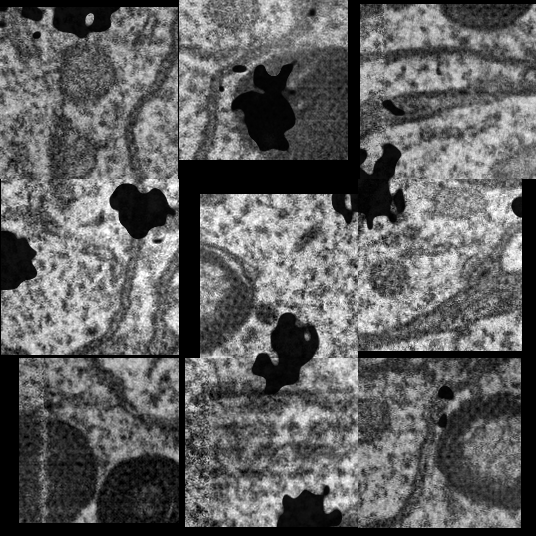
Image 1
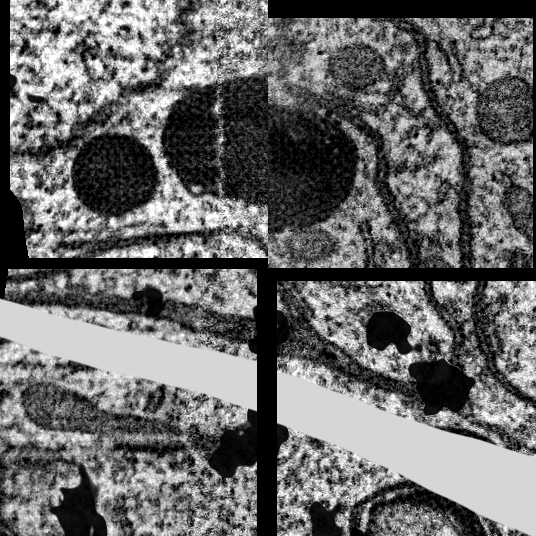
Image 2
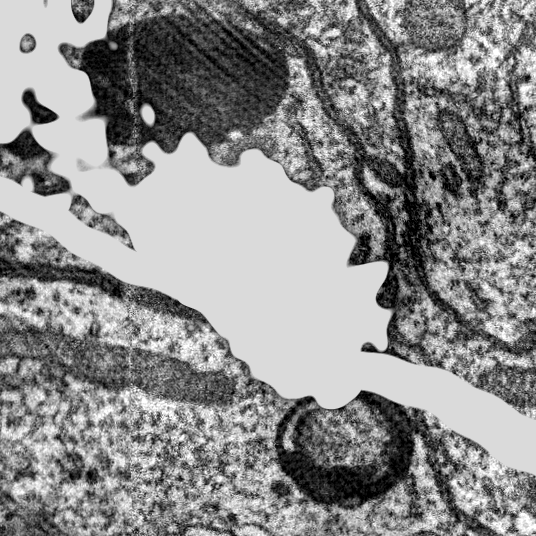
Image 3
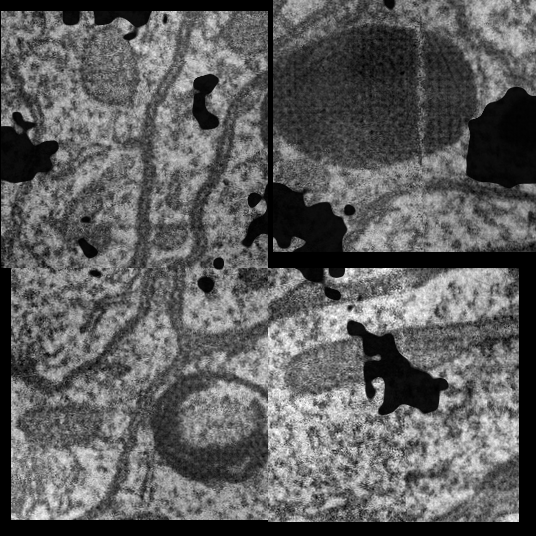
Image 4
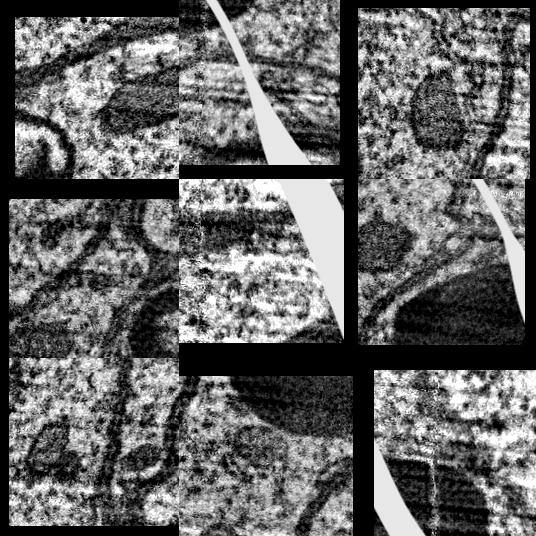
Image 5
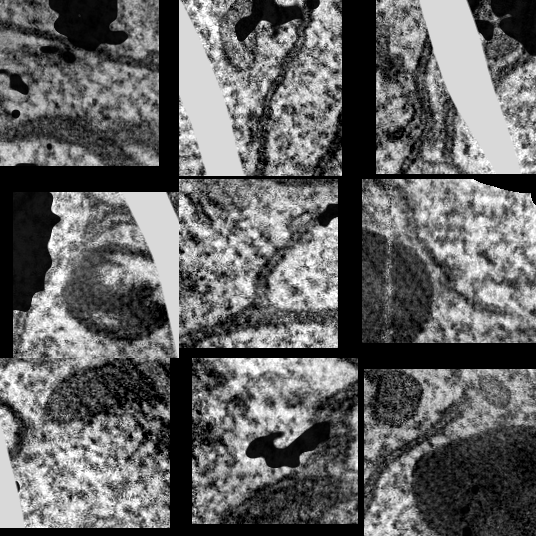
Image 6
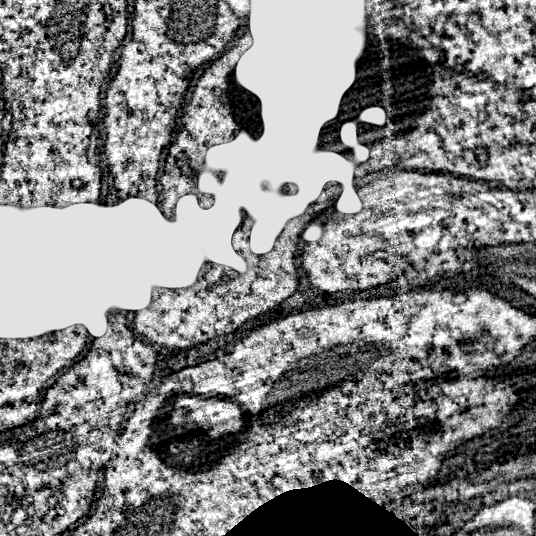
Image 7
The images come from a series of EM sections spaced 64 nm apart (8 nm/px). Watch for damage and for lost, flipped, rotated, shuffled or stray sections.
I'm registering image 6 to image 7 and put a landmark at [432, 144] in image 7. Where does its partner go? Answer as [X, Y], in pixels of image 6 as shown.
[38, 3]

